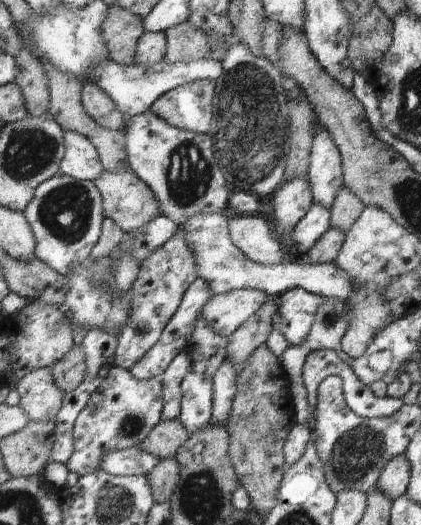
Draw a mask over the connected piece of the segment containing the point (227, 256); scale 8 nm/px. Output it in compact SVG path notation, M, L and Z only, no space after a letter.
M225 213L197 214L183 224L177 224L177 227L184 231L185 239L194 251L198 277L202 277L209 284L214 295L249 288L275 297L291 288L303 288L308 292L326 296L327 299L345 301L354 292L352 282L334 262L311 264L289 257L285 263L264 266L251 261L232 242Z

